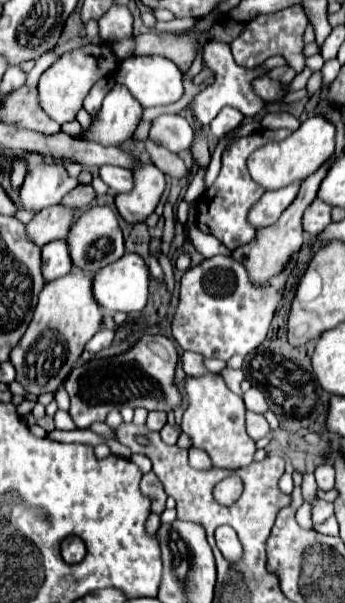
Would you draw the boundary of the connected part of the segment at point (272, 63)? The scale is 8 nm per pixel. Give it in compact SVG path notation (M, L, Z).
M208 41L202 49L202 57L206 61L206 65L214 72L215 81L206 87L204 91L200 91L194 99L192 99L192 105L194 105L194 115L202 121L202 125L210 125L210 121L220 113L222 107L230 105L234 109L238 109L242 115L246 117L254 117L256 113L260 113L266 103L256 95L256 91L252 89L252 81L258 79L258 77L264 77L270 69L274 67L280 67L280 65L286 65L286 61L282 57L270 57L266 59L262 65L254 67L254 69L246 69L246 67L240 67L234 57L232 57L232 51L230 51L230 45L228 43L222 43L222 41Z

